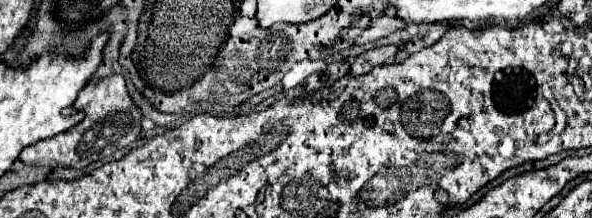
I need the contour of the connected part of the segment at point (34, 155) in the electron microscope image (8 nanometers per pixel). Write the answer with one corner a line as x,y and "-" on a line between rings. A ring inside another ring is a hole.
110,75
102,81
88,83
76,97
74,109
84,111
84,119
68,129
66,133
58,137
50,137
50,141
38,141
38,145
26,147
18,161
26,165
38,165
38,167
72,167
82,169
90,163
102,161
104,157
116,153
118,149
128,147
136,137
140,135
140,119
142,113
138,107
134,107
132,99
126,91
126,81
122,75

